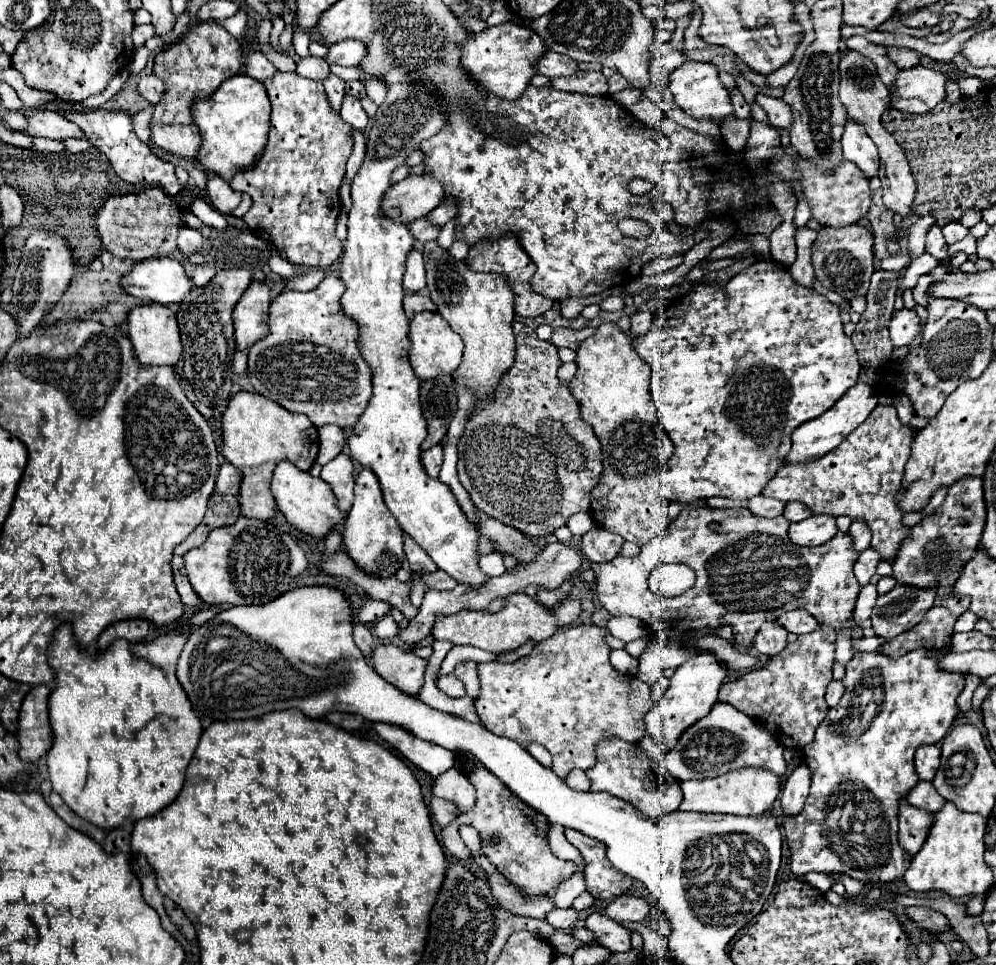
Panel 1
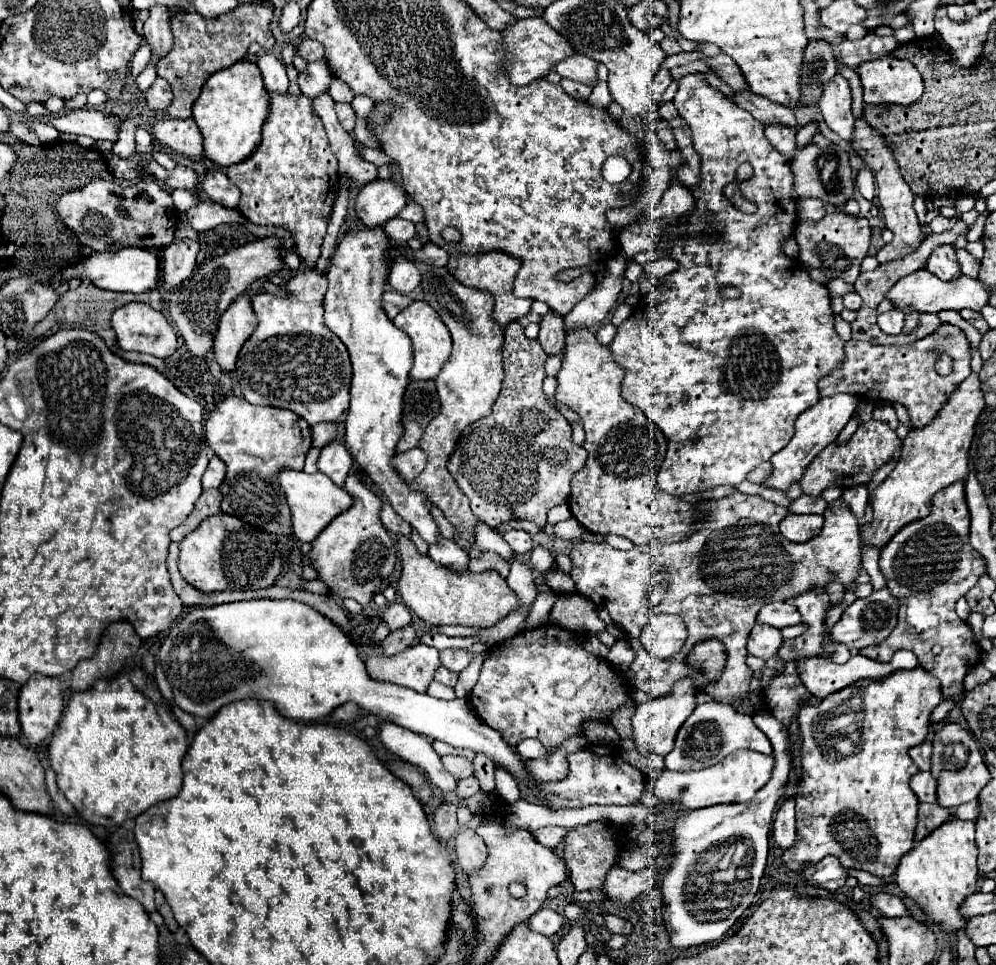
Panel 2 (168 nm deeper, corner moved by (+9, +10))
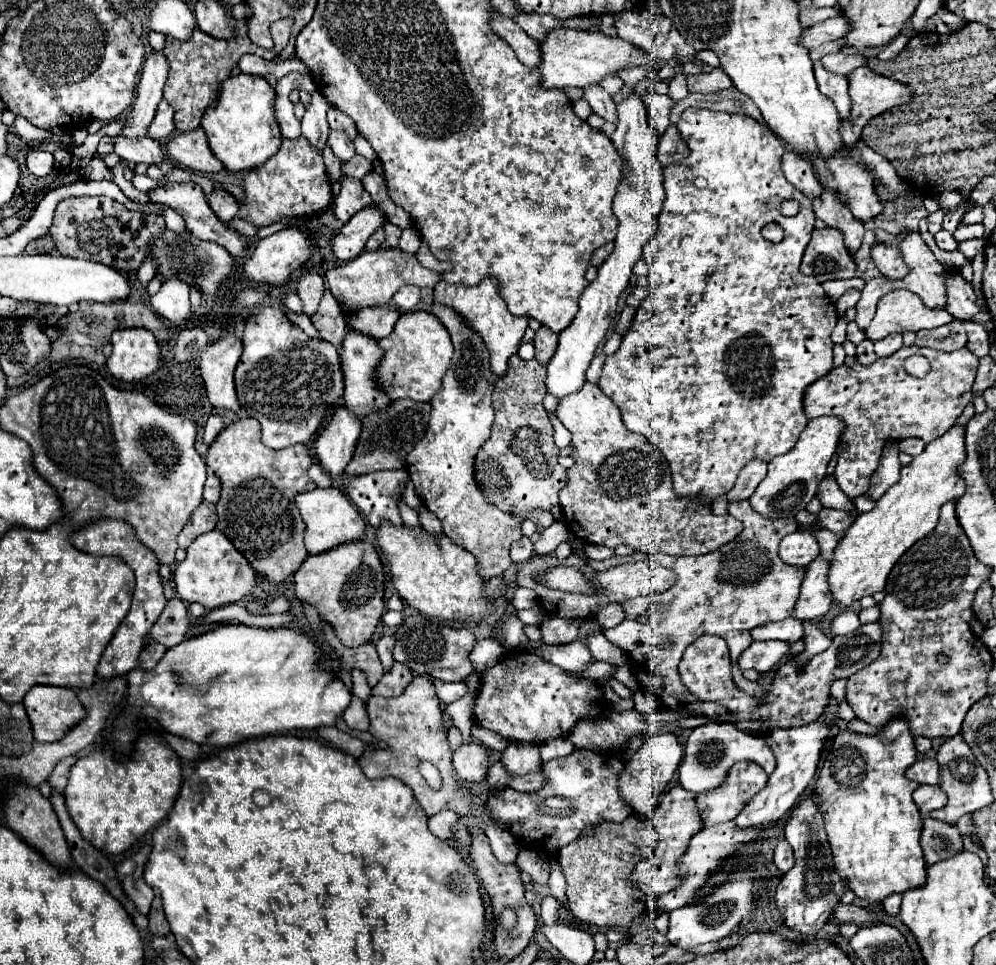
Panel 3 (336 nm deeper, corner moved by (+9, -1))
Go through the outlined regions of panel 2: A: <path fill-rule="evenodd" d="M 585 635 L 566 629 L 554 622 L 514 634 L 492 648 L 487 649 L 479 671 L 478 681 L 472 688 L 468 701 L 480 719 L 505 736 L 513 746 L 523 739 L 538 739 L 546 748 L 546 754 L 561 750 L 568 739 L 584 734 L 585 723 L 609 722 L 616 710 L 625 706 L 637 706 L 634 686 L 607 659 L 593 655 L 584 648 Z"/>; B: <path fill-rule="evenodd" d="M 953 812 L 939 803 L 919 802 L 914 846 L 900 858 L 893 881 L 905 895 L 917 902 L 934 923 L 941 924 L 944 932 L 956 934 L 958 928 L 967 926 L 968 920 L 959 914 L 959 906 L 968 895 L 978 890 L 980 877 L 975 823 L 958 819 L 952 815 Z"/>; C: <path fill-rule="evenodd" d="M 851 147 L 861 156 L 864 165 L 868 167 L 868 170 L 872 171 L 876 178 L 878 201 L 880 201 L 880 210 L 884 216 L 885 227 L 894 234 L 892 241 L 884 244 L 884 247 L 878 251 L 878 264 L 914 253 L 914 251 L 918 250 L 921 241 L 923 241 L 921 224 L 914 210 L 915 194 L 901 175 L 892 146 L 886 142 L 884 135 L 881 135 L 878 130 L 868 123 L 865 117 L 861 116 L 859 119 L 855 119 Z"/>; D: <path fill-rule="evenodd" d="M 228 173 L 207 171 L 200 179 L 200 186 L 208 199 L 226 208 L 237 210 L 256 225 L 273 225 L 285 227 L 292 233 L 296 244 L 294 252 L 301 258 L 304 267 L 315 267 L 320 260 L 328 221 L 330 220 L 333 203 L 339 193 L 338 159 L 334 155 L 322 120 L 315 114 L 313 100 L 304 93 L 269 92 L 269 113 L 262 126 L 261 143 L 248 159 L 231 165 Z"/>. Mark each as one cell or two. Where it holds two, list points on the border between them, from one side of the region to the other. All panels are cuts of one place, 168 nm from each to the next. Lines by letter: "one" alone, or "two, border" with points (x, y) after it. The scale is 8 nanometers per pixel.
A: one
B: two, border (952, 815), (933, 829), (914, 845)
C: one
D: two, border (224, 174), (239, 190), (240, 195), (237, 207)

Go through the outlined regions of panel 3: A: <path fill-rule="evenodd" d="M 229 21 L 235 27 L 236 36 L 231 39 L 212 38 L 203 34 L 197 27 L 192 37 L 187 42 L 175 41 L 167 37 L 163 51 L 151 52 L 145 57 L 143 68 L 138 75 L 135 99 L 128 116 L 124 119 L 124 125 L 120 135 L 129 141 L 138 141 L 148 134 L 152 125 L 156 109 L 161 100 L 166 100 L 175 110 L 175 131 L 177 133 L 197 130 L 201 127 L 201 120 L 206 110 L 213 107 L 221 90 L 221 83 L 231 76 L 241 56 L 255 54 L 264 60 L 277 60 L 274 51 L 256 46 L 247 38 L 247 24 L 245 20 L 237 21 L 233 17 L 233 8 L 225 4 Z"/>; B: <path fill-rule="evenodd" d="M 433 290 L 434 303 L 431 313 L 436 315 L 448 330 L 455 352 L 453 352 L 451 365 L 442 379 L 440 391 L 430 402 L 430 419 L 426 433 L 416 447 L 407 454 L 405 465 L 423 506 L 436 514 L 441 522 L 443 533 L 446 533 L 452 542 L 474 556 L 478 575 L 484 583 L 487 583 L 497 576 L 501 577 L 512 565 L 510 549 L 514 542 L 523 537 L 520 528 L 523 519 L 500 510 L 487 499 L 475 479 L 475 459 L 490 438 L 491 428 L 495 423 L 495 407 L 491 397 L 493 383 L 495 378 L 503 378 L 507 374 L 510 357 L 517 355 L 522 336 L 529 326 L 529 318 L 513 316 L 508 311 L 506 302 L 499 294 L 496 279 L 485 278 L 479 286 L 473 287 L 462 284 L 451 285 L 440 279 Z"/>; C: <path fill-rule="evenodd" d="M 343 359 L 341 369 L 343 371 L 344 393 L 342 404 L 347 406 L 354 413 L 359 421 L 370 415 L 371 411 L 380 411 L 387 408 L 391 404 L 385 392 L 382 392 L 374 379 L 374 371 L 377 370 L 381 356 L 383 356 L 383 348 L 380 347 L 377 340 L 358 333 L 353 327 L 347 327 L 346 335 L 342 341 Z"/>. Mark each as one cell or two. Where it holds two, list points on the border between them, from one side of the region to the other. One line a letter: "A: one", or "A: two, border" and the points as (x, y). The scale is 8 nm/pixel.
A: two, border (163, 51), (168, 66), (166, 79), (161, 89), (163, 98)
B: two, border (434, 303), (447, 305), (453, 309), (481, 339), (486, 348), (489, 369), (494, 378)
C: one

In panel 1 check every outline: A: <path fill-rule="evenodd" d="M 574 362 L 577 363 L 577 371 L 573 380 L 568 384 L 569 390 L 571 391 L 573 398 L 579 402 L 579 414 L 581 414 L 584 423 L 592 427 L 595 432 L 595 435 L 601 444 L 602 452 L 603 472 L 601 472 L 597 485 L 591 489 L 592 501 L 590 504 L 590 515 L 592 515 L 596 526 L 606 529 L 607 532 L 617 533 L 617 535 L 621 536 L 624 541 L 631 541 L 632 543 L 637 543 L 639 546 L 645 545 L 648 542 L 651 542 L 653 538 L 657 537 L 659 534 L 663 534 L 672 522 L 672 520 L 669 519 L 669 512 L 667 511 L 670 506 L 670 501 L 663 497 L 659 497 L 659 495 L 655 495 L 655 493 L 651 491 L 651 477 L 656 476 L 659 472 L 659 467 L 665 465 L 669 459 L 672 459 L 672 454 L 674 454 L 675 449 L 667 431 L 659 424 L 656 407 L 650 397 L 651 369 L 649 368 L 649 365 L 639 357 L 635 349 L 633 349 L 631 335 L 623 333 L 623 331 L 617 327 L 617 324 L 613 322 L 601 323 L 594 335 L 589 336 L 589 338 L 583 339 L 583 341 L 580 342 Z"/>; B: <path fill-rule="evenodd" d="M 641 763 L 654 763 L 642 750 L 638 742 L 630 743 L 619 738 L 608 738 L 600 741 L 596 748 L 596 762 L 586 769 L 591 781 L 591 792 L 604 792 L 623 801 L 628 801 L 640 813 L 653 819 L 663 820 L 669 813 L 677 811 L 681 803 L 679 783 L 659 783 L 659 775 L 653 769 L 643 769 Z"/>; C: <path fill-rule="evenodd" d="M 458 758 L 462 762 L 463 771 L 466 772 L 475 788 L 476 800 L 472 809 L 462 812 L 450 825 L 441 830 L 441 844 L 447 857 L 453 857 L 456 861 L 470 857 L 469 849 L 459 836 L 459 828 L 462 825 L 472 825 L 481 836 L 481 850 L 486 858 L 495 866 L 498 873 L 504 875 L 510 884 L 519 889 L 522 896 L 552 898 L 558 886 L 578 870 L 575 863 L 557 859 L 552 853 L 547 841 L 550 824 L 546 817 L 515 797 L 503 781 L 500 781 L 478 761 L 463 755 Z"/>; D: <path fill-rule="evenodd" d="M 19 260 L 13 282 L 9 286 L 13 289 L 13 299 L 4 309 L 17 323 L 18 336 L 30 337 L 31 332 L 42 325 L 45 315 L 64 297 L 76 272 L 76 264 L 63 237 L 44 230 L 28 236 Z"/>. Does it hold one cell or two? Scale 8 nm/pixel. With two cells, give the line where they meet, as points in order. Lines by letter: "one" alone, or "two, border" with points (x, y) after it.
A: one
B: one
C: one
D: one

